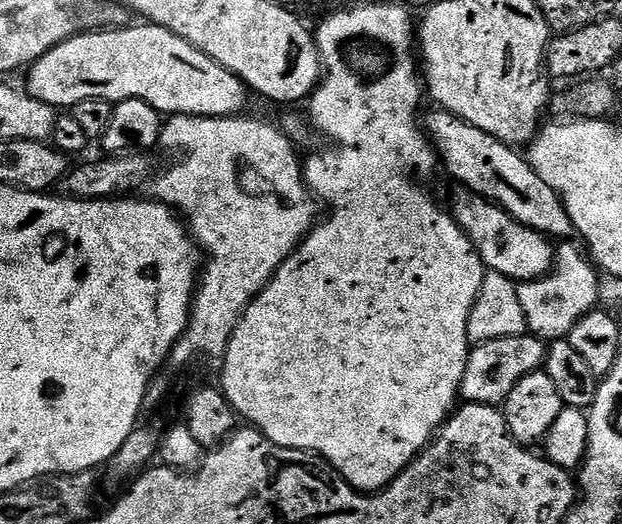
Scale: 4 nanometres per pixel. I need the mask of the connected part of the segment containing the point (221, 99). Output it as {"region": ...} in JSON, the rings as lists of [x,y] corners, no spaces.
{"region":[[[131,23],[126,27],[111,27],[106,31],[84,31],[78,33],[76,37],[70,37],[67,41],[62,41],[57,47],[53,47],[53,51],[41,55],[41,59],[37,59],[26,70],[26,92],[30,93],[32,97],[35,97],[41,103],[45,103],[52,107],[70,107],[76,105],[81,99],[105,99],[112,103],[116,101],[124,101],[125,99],[141,99],[145,103],[149,103],[161,115],[182,115],[185,117],[234,117],[240,110],[242,110],[239,108],[246,103],[247,97],[249,98],[249,90],[238,77],[234,77],[229,70],[221,67],[213,59],[209,59],[209,57],[201,51],[197,51],[197,47],[193,47],[193,43],[185,43],[185,39],[173,35],[173,31],[169,31],[160,25],[152,25],[150,23],[138,24],[139,25],[134,25],[134,23]]]}

